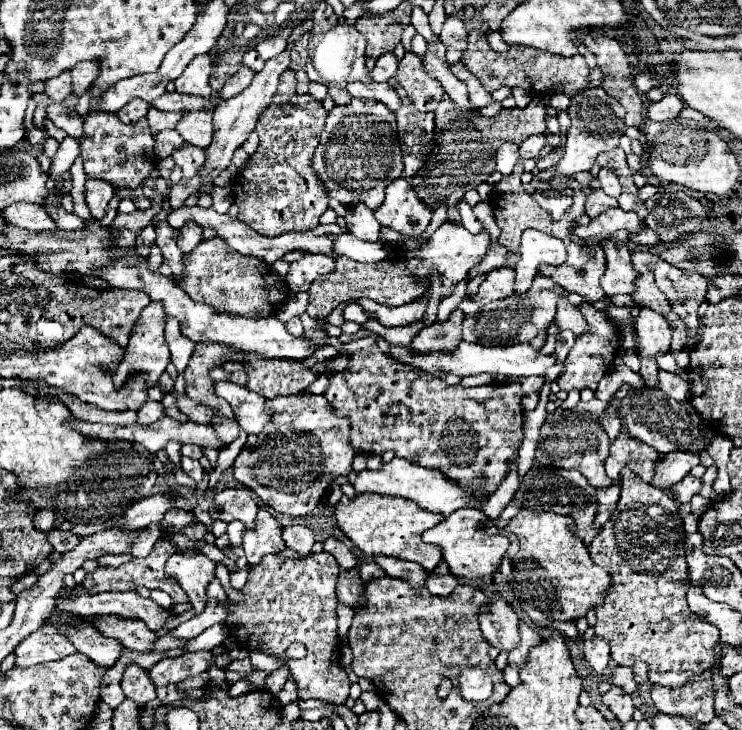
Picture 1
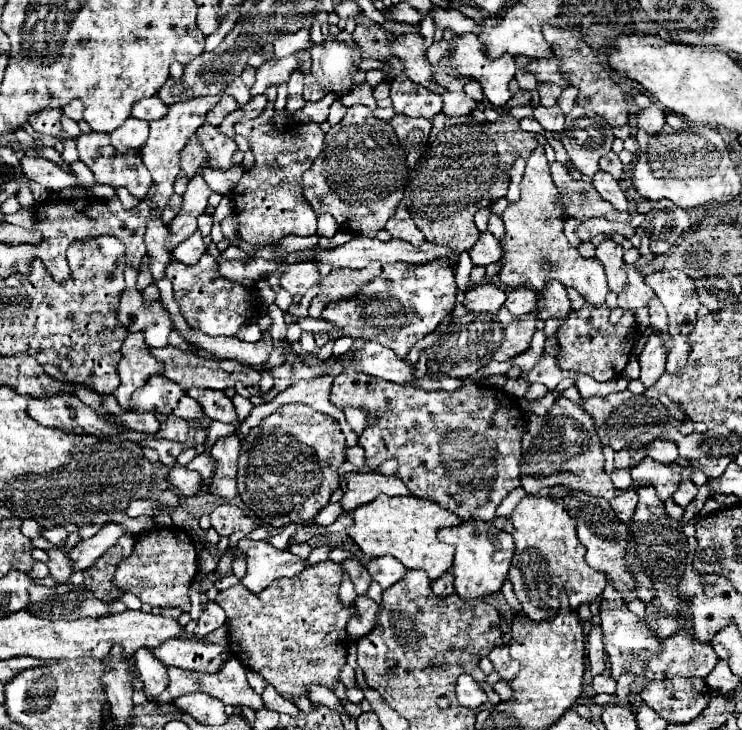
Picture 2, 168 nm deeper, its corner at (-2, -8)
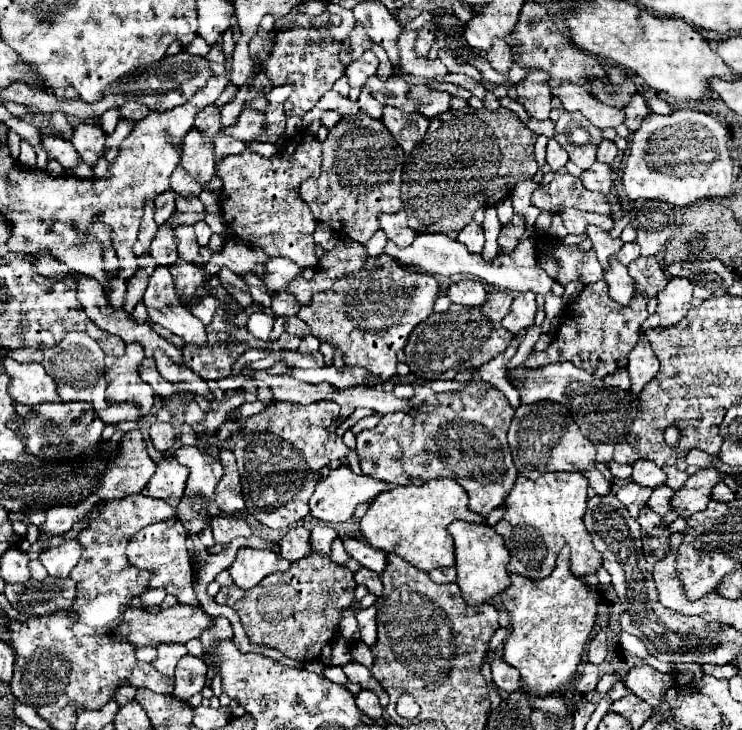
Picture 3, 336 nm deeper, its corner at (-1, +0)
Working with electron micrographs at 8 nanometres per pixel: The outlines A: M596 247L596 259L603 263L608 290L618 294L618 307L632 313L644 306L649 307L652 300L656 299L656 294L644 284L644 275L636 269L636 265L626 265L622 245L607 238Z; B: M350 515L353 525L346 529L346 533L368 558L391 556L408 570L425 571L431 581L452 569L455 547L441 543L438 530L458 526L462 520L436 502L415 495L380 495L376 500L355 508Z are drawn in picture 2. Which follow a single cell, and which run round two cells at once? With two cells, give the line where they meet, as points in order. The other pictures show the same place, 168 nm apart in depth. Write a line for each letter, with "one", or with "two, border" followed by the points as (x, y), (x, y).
A: two, border (626, 265), (624, 272), (627, 284), (617, 293)
B: one

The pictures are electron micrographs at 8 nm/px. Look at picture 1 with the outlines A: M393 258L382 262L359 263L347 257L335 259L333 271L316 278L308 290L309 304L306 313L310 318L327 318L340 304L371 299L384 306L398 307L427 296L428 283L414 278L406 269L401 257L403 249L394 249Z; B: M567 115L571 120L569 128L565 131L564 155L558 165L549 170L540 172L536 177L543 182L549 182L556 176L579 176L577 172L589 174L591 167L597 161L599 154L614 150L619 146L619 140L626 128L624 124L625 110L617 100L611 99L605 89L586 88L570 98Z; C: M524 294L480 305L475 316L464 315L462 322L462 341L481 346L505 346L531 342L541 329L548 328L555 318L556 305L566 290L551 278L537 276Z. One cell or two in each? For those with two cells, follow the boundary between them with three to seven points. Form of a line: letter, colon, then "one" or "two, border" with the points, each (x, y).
A: one
B: one
C: one

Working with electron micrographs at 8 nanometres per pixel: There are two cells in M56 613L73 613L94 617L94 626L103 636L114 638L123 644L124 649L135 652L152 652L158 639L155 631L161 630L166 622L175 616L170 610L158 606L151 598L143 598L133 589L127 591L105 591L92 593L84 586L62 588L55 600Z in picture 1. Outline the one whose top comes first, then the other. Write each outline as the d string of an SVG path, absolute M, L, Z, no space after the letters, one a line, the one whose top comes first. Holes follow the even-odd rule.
M84 586L75 588L62 588L60 596L55 600L56 613L73 613L85 617L106 617L114 615L122 619L142 620L149 629L153 631L161 630L166 622L175 616L170 610L158 606L151 598L143 598L133 589L127 591L105 591L92 593Z
M108 615L96 617L95 628L103 636L114 638L123 644L124 649L135 652L152 652L155 641L158 639L153 629L149 629L142 620L122 619Z

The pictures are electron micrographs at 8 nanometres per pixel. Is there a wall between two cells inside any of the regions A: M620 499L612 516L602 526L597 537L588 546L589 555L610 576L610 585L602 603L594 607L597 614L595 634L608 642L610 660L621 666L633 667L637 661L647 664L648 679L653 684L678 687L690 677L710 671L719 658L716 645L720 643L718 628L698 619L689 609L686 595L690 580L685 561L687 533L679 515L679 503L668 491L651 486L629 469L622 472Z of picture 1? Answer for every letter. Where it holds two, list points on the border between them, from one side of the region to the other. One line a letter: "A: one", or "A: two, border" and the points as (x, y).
A: one

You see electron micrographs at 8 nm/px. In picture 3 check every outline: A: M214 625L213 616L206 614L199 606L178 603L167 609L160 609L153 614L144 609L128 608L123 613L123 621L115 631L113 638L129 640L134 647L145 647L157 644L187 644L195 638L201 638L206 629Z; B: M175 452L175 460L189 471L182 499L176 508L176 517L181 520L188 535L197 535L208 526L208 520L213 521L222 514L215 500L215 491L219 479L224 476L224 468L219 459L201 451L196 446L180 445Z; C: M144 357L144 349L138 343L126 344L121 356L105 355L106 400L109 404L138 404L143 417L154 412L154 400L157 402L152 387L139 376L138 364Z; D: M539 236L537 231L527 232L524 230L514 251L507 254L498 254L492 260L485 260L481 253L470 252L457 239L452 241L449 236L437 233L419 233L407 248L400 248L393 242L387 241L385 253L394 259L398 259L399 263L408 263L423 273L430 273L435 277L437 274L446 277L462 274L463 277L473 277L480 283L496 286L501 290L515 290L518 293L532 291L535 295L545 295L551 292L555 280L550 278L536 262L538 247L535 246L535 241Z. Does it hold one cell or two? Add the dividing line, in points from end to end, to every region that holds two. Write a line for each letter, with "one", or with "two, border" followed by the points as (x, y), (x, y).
A: one
B: one
C: one
D: one

